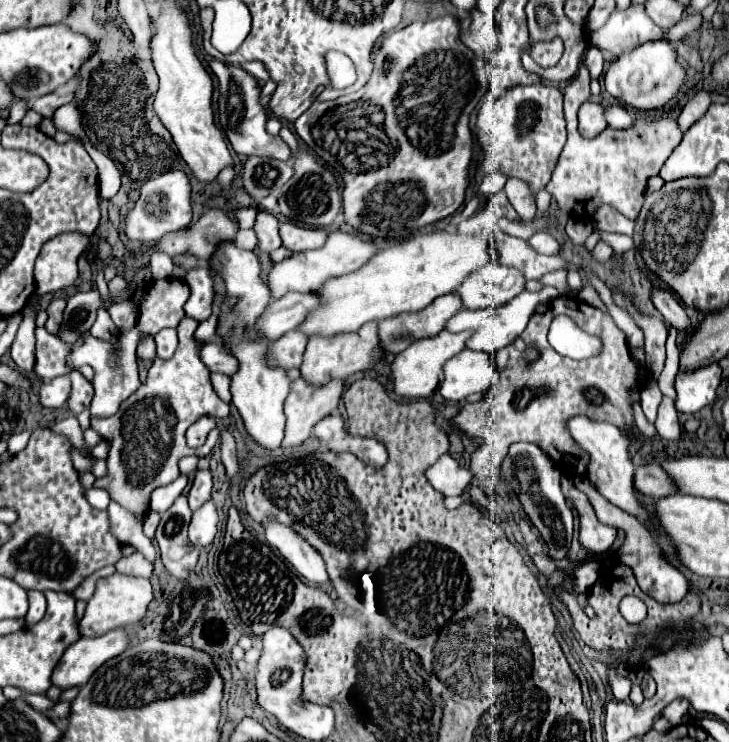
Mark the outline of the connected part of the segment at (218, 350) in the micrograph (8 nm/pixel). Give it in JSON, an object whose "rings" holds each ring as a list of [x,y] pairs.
{"rings":[[[208,343],[208,345],[202,347],[200,357],[202,357],[204,365],[208,365],[208,369],[214,371],[214,373],[224,373],[224,375],[230,377],[230,375],[234,375],[238,371],[236,357],[224,345]]]}

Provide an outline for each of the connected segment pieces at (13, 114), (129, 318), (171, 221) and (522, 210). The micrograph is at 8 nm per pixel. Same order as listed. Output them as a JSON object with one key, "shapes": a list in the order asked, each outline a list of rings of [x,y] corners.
{"shapes":[[[[20,101],[20,103],[14,103],[12,109],[10,109],[10,117],[7,119],[7,124],[14,125],[19,124],[24,115],[28,111],[28,103],[26,101]]],[[[126,299],[122,303],[112,305],[112,309],[108,309],[108,313],[118,329],[130,329],[136,321],[136,303],[132,299]]],[[[168,171],[156,179],[148,179],[140,187],[140,197],[134,209],[126,215],[126,235],[130,239],[140,241],[154,241],[160,235],[170,231],[186,229],[192,221],[192,207],[190,207],[190,181],[184,171]]],[[[508,179],[506,185],[504,185],[504,193],[506,193],[510,205],[518,211],[518,215],[524,221],[530,221],[530,219],[536,217],[534,197],[532,197],[528,185],[524,185],[524,181],[520,181],[520,179]]]]}

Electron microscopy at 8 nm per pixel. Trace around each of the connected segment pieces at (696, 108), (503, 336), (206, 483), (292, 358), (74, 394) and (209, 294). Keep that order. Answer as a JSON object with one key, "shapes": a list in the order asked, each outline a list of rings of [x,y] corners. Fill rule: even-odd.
{"shapes":[[[[700,91],[696,93],[682,109],[680,117],[678,117],[678,125],[680,125],[680,131],[686,131],[692,123],[696,123],[704,113],[706,109],[710,107],[712,103],[712,93],[706,93],[706,91]]],[[[545,286],[538,293],[530,293],[530,291],[520,293],[520,297],[514,297],[512,301],[508,301],[508,305],[498,305],[498,307],[492,307],[492,309],[478,309],[478,311],[462,309],[462,313],[456,313],[454,317],[448,319],[446,331],[450,331],[450,333],[472,331],[472,337],[468,339],[466,347],[472,349],[472,351],[484,351],[488,355],[494,355],[502,347],[510,345],[526,329],[528,319],[534,313],[534,307],[536,307],[538,301],[553,301],[558,296],[559,292],[556,288]]],[[[198,469],[194,475],[194,483],[192,489],[188,493],[188,501],[190,501],[190,509],[198,509],[204,501],[210,499],[210,489],[212,489],[212,473],[210,469]]],[[[290,331],[286,335],[282,335],[280,339],[276,339],[270,347],[270,357],[268,363],[272,367],[280,367],[280,369],[294,369],[300,367],[302,363],[302,355],[306,349],[308,337],[304,333],[298,331]]],[[[78,371],[70,373],[70,381],[72,381],[72,391],[70,391],[70,397],[66,401],[66,407],[70,413],[78,415],[80,411],[88,409],[92,395],[94,395],[94,389],[92,389],[92,383],[86,381]]],[[[202,263],[196,269],[190,269],[184,277],[184,281],[190,285],[190,299],[184,305],[184,311],[188,317],[196,319],[196,321],[204,321],[210,317],[212,313],[212,297],[214,297],[214,289],[212,289],[212,269],[210,263]]]]}

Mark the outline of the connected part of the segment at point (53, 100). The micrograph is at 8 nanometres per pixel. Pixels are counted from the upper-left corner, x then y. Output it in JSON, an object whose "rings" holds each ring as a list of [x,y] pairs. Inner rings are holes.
{"rings":[[[50,93],[50,95],[44,95],[36,101],[32,101],[30,109],[40,113],[42,117],[52,117],[58,107],[72,103],[72,99],[74,99],[74,93]]]}

